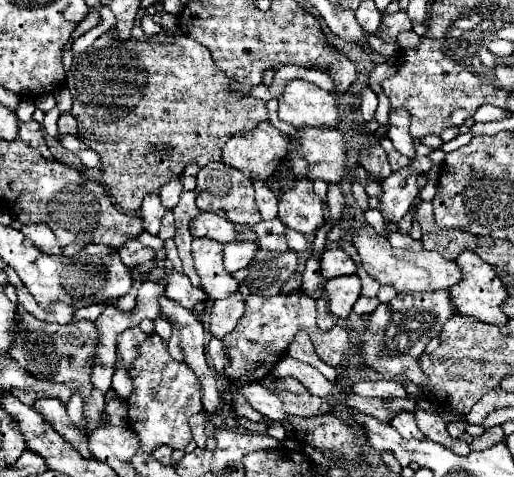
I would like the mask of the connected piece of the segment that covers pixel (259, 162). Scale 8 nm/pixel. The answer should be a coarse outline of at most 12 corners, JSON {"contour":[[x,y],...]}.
{"contour":[[261,121],[225,143],[223,163],[269,179],[289,137]]}

